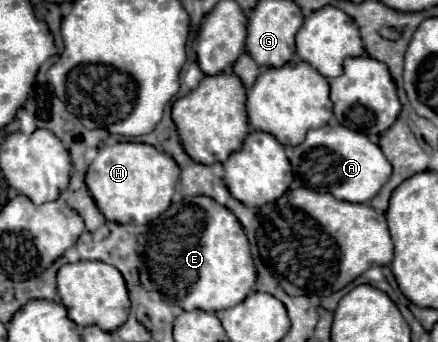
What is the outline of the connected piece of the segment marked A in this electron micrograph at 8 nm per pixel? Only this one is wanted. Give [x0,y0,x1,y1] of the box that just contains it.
[288,125,392,203]

